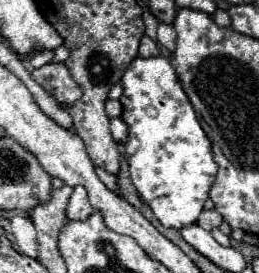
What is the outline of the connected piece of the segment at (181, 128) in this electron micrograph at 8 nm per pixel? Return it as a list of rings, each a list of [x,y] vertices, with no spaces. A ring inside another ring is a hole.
[[[137,56],[121,78],[123,106],[121,120],[129,128],[125,154],[129,162],[131,182],[141,198],[151,206],[163,226],[185,228],[197,222],[209,190],[217,176],[211,140],[203,132],[197,114],[183,92],[177,72],[163,56]]]

